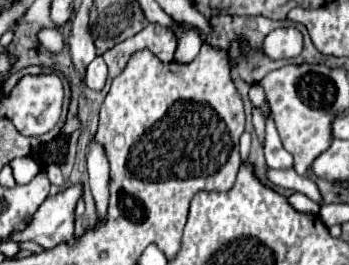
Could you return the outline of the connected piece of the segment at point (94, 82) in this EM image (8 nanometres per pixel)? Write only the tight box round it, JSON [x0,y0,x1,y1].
[85,55,107,89]

